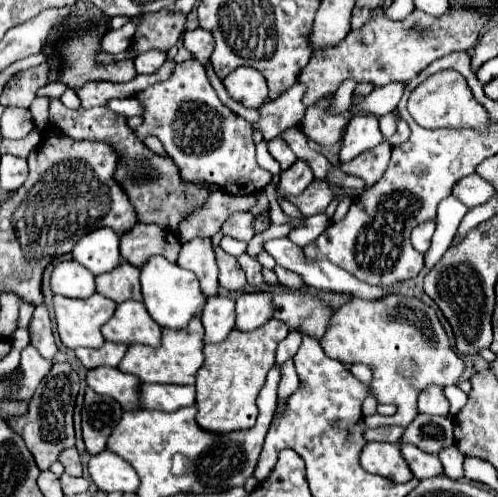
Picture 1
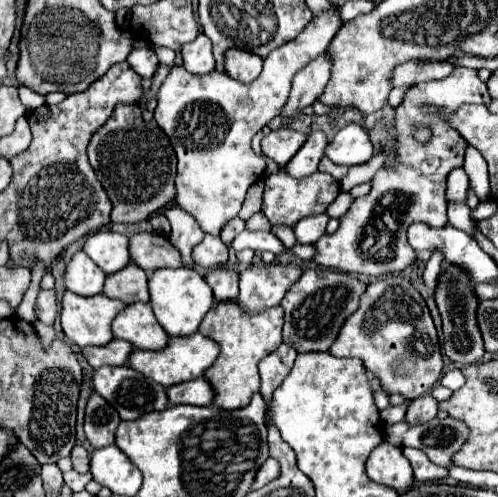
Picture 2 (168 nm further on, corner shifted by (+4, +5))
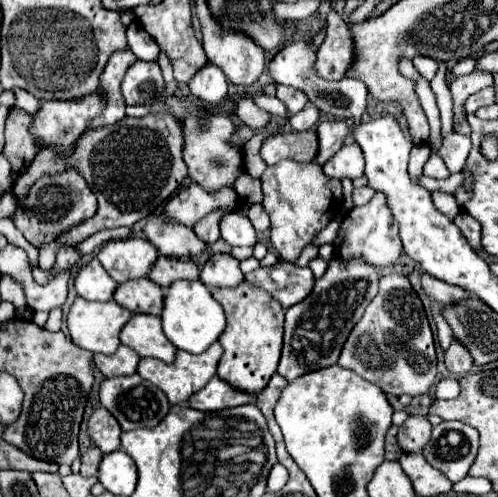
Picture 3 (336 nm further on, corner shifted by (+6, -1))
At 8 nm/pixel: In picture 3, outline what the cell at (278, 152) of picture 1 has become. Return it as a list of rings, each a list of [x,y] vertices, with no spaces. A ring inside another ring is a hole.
[[[308,129],[304,133],[282,133],[274,135],[264,141],[262,145],[262,159],[266,165],[276,165],[282,159],[294,161],[314,161],[318,149],[318,135],[316,129]]]

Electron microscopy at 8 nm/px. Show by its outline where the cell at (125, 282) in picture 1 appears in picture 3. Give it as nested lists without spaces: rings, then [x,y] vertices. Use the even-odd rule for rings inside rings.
[[[136,279],[118,285],[114,301],[132,313],[160,315],[164,309],[164,291],[150,279]]]

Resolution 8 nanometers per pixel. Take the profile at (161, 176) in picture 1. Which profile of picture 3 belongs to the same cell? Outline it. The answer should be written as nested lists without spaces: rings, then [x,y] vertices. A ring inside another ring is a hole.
[[[150,113],[140,119],[124,117],[122,121],[112,125],[88,129],[80,137],[74,153],[64,158],[65,160],[59,160],[61,158],[56,157],[50,149],[43,149],[37,154],[34,163],[28,165],[24,175],[18,177],[12,187],[16,199],[24,201],[30,191],[30,185],[36,183],[40,177],[54,175],[66,169],[74,169],[76,173],[80,173],[98,199],[98,209],[92,219],[72,227],[68,233],[60,235],[52,243],[40,245],[38,265],[42,271],[50,271],[54,267],[56,253],[60,247],[78,245],[102,229],[132,227],[136,221],[154,213],[154,209],[162,205],[178,189],[178,185],[186,179],[188,173],[188,167],[182,159],[182,149],[184,149],[182,127],[184,123],[180,123],[180,119],[164,113],[154,113],[154,115]]]

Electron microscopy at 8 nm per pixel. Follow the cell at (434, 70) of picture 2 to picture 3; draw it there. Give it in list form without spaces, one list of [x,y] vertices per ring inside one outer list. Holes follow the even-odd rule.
[[[466,57],[462,61],[458,61],[454,67],[452,67],[452,73],[454,75],[464,75],[464,73],[470,73],[476,69],[476,63],[478,63],[478,57]]]

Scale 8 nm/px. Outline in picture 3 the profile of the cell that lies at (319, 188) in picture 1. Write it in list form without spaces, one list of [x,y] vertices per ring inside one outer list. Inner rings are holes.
[[[284,159],[284,161],[268,167],[260,179],[262,179],[262,191],[264,191],[262,205],[264,205],[270,221],[272,221],[272,225],[270,225],[270,243],[280,253],[282,261],[294,263],[300,257],[302,249],[312,243],[314,235],[318,235],[340,213],[342,185],[340,185],[338,179],[326,177],[322,173],[320,165],[316,165],[316,163],[296,163],[292,159]]]

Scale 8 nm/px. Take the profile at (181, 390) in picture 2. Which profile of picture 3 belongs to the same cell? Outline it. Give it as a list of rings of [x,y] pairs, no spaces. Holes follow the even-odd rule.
[[[214,375],[202,391],[194,393],[188,399],[188,405],[192,409],[200,409],[200,411],[220,411],[220,409],[226,409],[226,407],[252,403],[254,397],[256,395],[240,391],[240,389],[232,387],[230,383],[226,383],[224,379],[220,379],[218,375]]]

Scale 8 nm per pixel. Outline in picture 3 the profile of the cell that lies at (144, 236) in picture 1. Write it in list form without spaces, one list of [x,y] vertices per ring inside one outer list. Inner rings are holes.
[[[158,257],[156,265],[148,275],[162,289],[168,289],[178,279],[198,279],[200,269],[192,259],[176,259],[176,257]]]

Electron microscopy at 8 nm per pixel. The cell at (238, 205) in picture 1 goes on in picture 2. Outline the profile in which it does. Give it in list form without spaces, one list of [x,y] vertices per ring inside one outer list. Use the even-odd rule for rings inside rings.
[[[262,181],[254,183],[254,185],[248,189],[246,201],[244,201],[244,205],[242,205],[240,213],[238,213],[240,219],[248,219],[248,217],[252,217],[254,213],[260,211],[260,207],[262,207],[262,189],[264,189],[264,183],[262,183]]]

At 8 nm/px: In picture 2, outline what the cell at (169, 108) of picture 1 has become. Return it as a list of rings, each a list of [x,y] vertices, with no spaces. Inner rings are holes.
[[[332,3],[330,9],[314,15],[310,25],[294,41],[274,49],[264,59],[262,77],[248,85],[234,81],[226,73],[214,71],[198,77],[186,73],[184,65],[172,65],[158,89],[154,121],[166,137],[170,137],[178,157],[176,203],[198,221],[204,233],[220,235],[222,225],[238,215],[246,191],[262,179],[266,159],[252,151],[252,137],[284,107],[294,73],[322,55],[340,27],[342,19],[338,15],[338,5]]]

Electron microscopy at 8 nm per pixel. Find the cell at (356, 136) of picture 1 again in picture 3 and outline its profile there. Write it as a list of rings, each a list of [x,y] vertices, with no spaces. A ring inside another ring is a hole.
[[[344,145],[328,163],[324,163],[322,171],[332,179],[356,179],[364,175],[364,155],[360,147]]]

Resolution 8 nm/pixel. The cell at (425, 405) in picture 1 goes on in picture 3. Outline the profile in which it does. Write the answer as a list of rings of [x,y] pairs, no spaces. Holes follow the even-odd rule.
[[[412,415],[398,431],[398,445],[404,453],[422,453],[430,439],[432,425],[422,415]]]

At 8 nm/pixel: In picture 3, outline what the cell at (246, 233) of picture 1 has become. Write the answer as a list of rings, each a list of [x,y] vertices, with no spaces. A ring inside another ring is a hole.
[[[262,203],[248,205],[246,215],[248,215],[248,219],[252,221],[252,225],[254,225],[256,231],[268,231],[268,227],[270,227],[270,219],[268,219],[268,215],[266,215]]]

